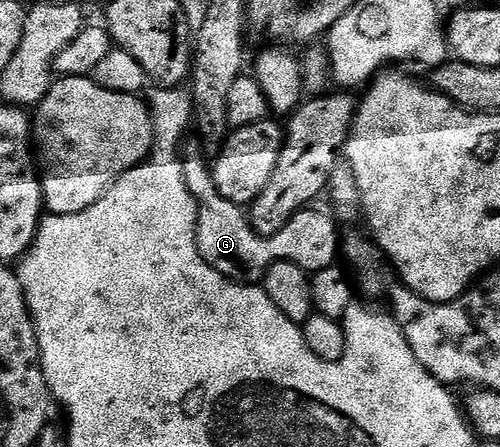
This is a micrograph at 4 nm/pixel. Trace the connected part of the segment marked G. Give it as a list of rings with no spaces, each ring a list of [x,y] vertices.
[[[185,144],[182,153],[184,156],[182,175],[186,179],[186,187],[190,191],[190,195],[194,195],[198,202],[196,252],[202,255],[202,259],[206,259],[206,263],[210,267],[214,267],[214,271],[218,271],[226,279],[240,282],[241,285],[254,285],[263,282],[268,273],[268,268],[275,261],[289,261],[308,270],[309,274],[316,273],[319,269],[333,268],[335,261],[332,260],[335,257],[337,260],[338,250],[342,245],[342,237],[341,234],[336,234],[337,222],[331,216],[328,218],[326,214],[319,213],[316,207],[302,209],[290,219],[290,223],[286,223],[286,227],[282,227],[282,231],[278,231],[272,237],[262,237],[252,230],[252,222],[248,220],[247,212],[241,206],[230,203],[230,199],[222,199],[222,195],[218,195],[218,191],[214,187],[211,164],[207,160],[204,162],[196,154],[195,147]]]

